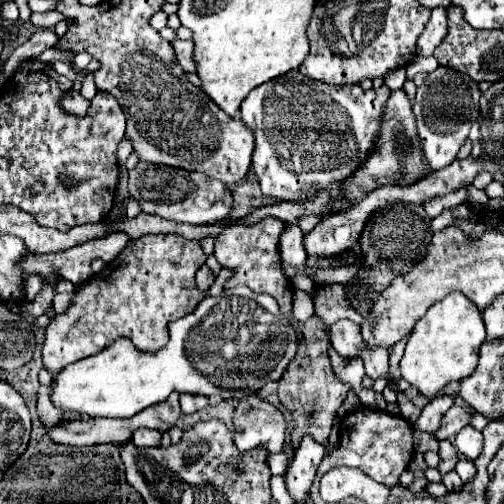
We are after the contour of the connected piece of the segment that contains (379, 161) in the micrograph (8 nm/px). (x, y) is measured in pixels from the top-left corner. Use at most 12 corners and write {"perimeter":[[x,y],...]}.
{"perimeter":[[394,90],[382,134],[342,188],[362,200],[426,174],[412,102]]}

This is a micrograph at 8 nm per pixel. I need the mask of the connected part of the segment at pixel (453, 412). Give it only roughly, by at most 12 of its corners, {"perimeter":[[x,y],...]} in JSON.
{"perimeter":[[454,404],[442,418],[438,440],[456,436],[472,414]]}

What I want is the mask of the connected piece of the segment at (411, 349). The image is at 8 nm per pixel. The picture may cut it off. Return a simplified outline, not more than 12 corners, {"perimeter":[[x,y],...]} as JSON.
{"perimeter":[[462,292],[408,336],[400,372],[436,398],[470,376],[486,340]]}

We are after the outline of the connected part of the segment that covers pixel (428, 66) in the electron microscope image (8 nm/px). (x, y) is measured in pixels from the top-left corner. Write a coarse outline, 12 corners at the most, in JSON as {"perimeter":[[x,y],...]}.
{"perimeter":[[416,55],[405,67],[406,77],[412,80],[417,73],[434,71],[438,61],[434,56]]}

